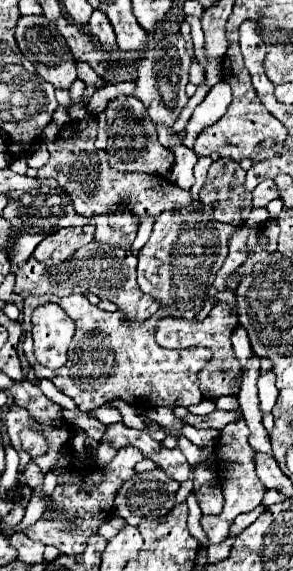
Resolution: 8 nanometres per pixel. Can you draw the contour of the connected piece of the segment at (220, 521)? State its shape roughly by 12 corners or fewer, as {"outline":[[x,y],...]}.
{"outline":[[248,429],[220,431],[216,461],[224,509],[202,517],[210,543],[222,543],[236,515],[260,505]]}

